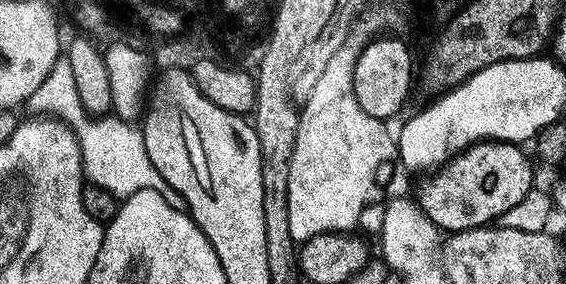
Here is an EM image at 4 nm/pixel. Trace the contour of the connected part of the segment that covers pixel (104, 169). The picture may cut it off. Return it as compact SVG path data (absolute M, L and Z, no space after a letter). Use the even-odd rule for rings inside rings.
M66 58L56 61L50 74L46 74L42 86L38 86L38 90L28 96L26 107L29 108L29 113L51 114L71 126L78 138L80 161L87 183L106 186L110 194L118 198L127 198L138 190L147 188L157 188L167 197L173 195L171 186L162 178L162 174L158 174L154 162L150 162L150 154L146 154L144 145L144 133L135 123L125 122L115 114L93 116L84 109L70 74L70 62Z

